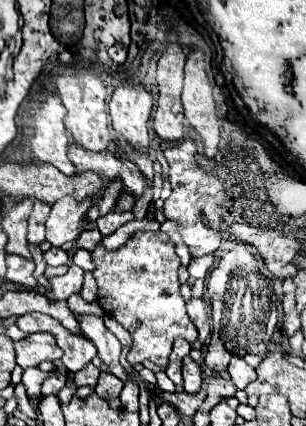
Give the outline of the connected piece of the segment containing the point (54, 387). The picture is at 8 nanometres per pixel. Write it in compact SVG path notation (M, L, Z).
M52 370L48 374L48 378L44 380L44 384L42 384L42 396L46 396L46 394L58 394L60 388L66 384L64 376L66 376L64 370Z

